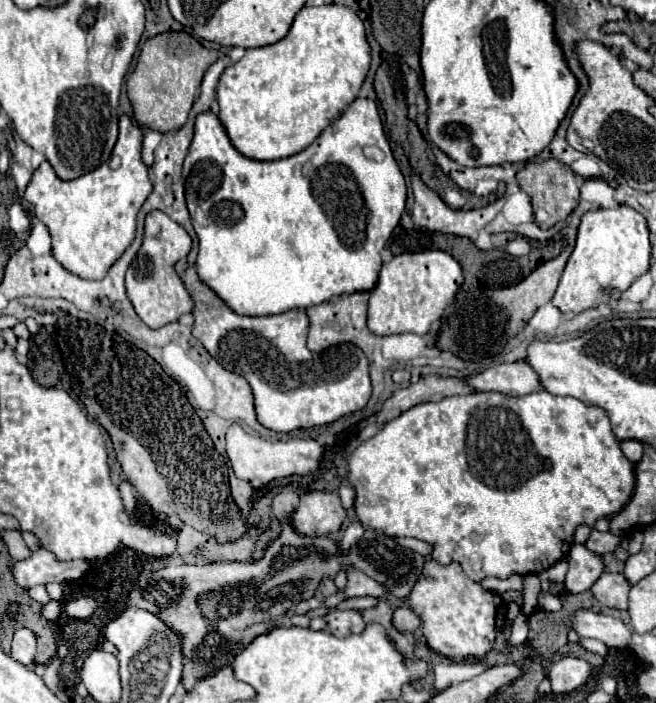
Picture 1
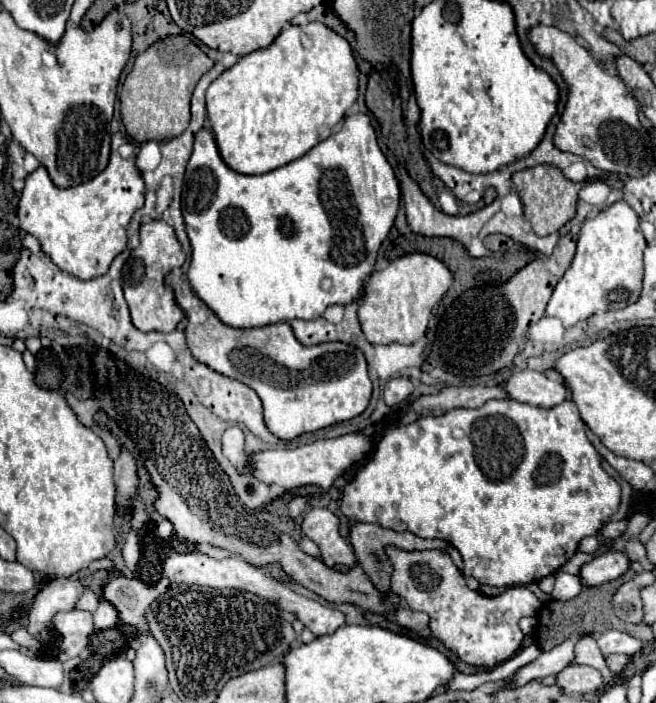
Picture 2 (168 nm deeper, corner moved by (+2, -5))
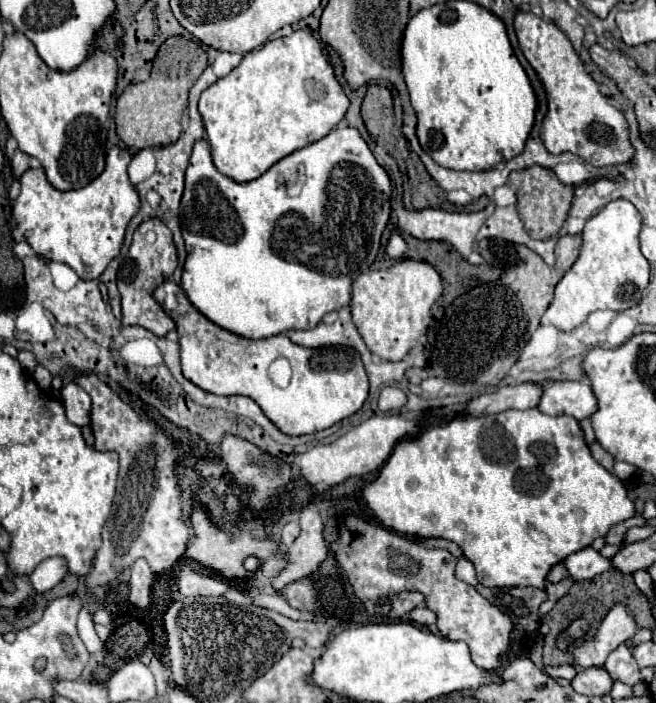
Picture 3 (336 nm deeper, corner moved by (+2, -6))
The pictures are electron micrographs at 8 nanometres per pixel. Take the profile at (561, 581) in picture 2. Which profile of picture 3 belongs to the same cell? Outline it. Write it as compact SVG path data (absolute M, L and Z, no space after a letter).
M591 546L589 548L583 548L575 554L571 554L567 560L565 560L565 566L569 568L569 574L575 582L581 582L581 580L589 580L605 570L611 568L611 560L609 558L601 558L597 550L593 550Z

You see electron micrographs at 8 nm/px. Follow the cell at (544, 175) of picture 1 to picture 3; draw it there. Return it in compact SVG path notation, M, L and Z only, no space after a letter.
M531 166L519 172L511 172L509 182L515 184L515 192L517 192L517 210L519 216L525 224L525 230L531 238L535 240L543 240L543 238L551 238L557 236L557 232L561 230L567 212L571 208L571 200L573 200L573 186L563 184L553 170L543 168L543 166Z

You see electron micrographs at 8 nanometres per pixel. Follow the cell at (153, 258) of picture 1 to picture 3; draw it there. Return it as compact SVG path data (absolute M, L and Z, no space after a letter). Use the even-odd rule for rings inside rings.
M149 218L145 222L141 222L141 226L133 234L133 244L129 248L127 260L121 266L121 274L117 274L117 286L119 286L119 294L121 294L125 326L133 326L133 324L143 326L143 328L151 330L155 336L165 336L169 330L175 328L175 322L163 312L159 302L153 298L153 292L161 282L165 282L175 272L177 264L179 264L179 256L177 256L175 244L173 244L171 230L159 218L153 218L153 220ZM151 224L153 224L153 232L155 232L155 242L147 240L147 234L151 232Z

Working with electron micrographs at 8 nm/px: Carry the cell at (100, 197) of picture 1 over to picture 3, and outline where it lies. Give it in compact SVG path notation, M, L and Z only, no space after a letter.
M113 146L107 152L105 170L85 188L69 192L53 188L43 168L29 168L21 176L21 194L13 204L11 224L15 242L29 242L39 256L71 266L83 280L99 278L119 254L125 228L141 206L139 192L127 174L129 162L131 154L125 148Z

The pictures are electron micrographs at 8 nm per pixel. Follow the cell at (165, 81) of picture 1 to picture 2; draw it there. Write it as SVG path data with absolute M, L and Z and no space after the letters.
M185 35L165 37L143 51L125 77L125 83L119 93L121 103L121 121L127 135L137 141L165 141L183 133L189 125L189 101L193 89L203 73L213 67L213 61Z

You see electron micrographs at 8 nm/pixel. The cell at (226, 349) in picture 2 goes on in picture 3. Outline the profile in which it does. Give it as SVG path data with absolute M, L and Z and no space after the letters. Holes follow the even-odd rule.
M165 280L155 290L155 300L177 326L185 378L211 394L243 394L253 398L261 406L263 414L287 436L313 434L341 422L343 418L353 416L369 394L369 380L361 356L355 348L305 348L291 342L287 334L275 334L261 340L237 336L207 320L189 302L183 288L169 280ZM277 358L287 358L293 368L293 376L287 388L277 388L269 378L269 366Z

